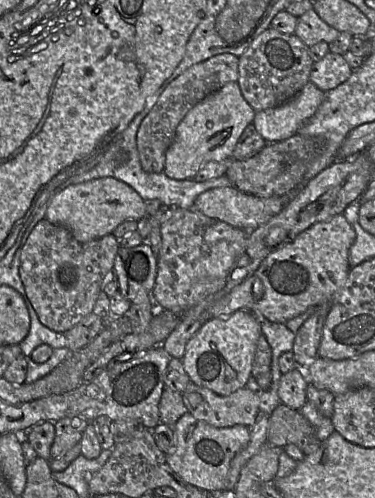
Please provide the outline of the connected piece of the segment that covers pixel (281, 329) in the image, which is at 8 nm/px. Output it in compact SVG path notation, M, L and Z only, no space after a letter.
M261 319L262 334L272 349L271 367L274 372L274 383L280 382L282 372L279 368L279 357L282 353L292 351L295 334L285 324Z

